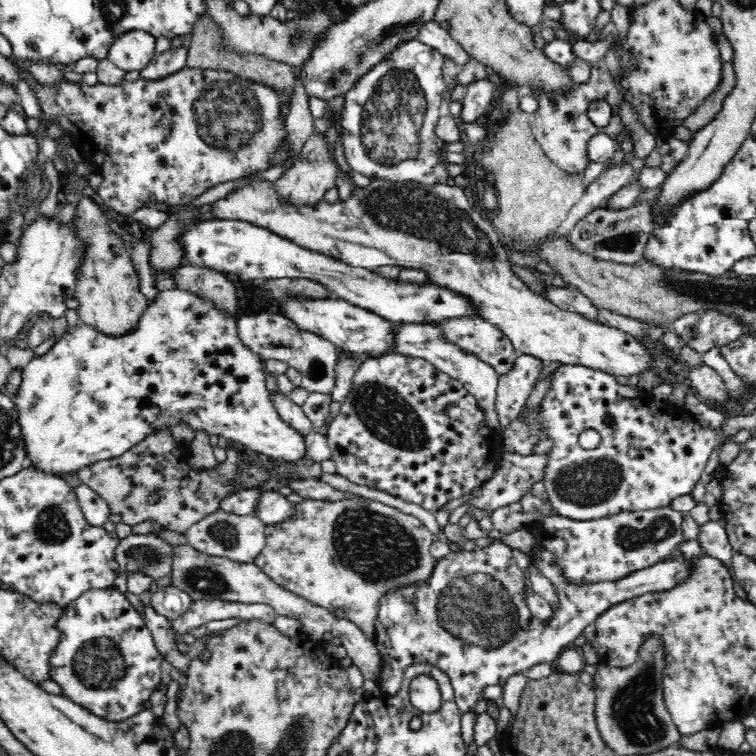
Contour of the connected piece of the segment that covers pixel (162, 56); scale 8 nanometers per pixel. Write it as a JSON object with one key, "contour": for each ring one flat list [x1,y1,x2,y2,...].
{"contour":[[181,46,163,53,156,53,154,58,140,71,145,81,162,80,185,67,186,48]]}

